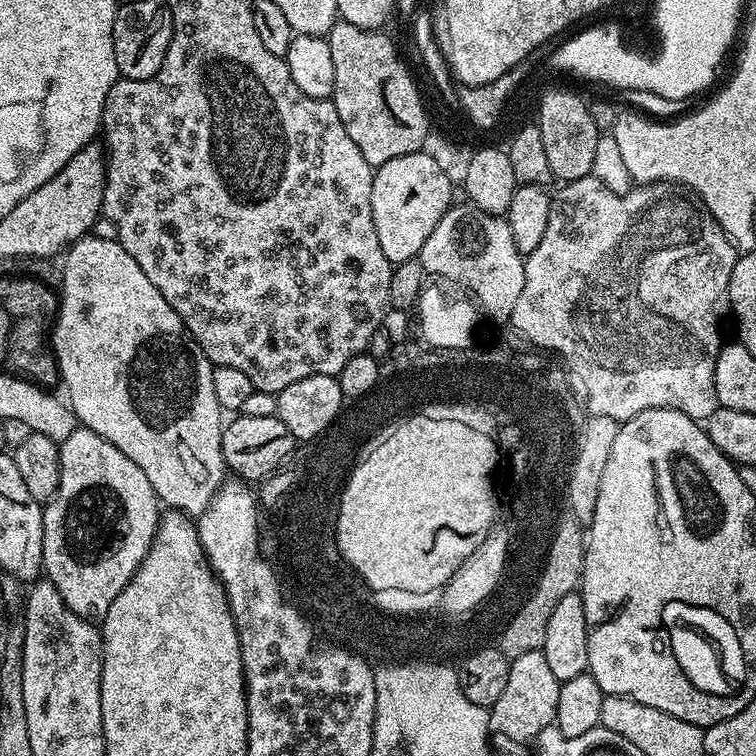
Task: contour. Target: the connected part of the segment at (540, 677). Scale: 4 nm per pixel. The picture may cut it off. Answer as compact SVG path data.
M543 651L522 654L508 665L506 687L498 702L490 709L490 728L495 734L506 734L506 738L535 741L539 732L554 724L558 710L558 694L562 681L554 678Z

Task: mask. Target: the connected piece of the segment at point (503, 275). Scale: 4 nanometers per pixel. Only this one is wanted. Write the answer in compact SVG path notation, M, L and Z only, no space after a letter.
M471 206L449 208L448 213L438 222L438 226L434 226L434 234L426 238L426 246L422 246L418 259L429 277L439 278L444 282L447 282L446 280L460 282L462 287L469 288L471 291L469 293L474 298L492 298L492 309L487 315L500 319L500 322L511 317L514 302L518 302L518 294L522 294L525 257L518 250L518 246L514 246L514 234L510 234L510 226L504 216L491 216L490 213Z

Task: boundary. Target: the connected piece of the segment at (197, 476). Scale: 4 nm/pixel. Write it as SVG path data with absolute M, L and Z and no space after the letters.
M89 234L83 236L81 240L77 240L67 249L66 255L63 257L63 259L65 258L64 293L62 291L59 293L58 315L55 317L54 327L50 332L50 348L56 351L54 359L60 365L62 388L68 391L67 403L83 427L106 438L106 442L118 446L118 450L122 450L122 454L126 454L126 458L130 458L134 462L134 466L138 466L138 470L142 470L142 474L146 474L146 478L150 478L150 486L154 486L156 496L160 501L175 511L183 512L189 518L198 518L208 509L208 504L214 498L214 494L226 480L226 476L224 476L226 465L222 450L222 438L224 437L222 420L220 424L222 409L218 397L214 395L212 373L208 370L200 372L199 366L192 361L191 354L184 349L185 337L182 335L182 325L178 314L170 306L170 302L166 302L166 298L162 298L162 294L158 294L158 286L154 286L154 282L150 282L150 278L146 278L146 274L142 274L142 266L138 266L138 262L134 262L134 258L130 258L130 254L126 254L126 250L120 245L119 240L115 238L107 240L104 236L96 235Z

